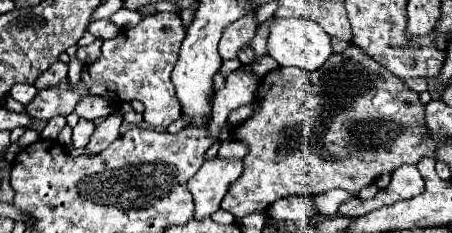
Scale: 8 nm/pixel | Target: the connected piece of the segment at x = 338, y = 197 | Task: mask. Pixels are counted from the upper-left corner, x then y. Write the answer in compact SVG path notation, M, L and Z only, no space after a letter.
M331 189L327 193L321 193L321 195L315 195L315 205L317 205L317 211L325 217L335 217L337 215L337 209L341 203L345 203L347 199L355 197L353 193L345 191L345 189Z

